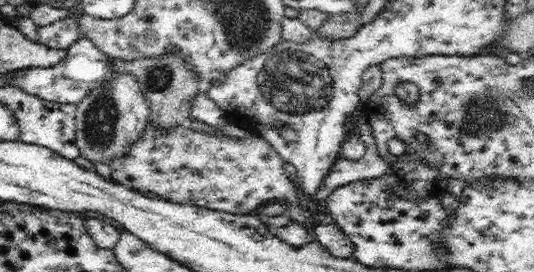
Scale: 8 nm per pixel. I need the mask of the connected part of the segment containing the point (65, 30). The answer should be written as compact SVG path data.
M70 17L59 19L53 24L38 27L38 42L49 48L67 50L81 37L78 22Z

